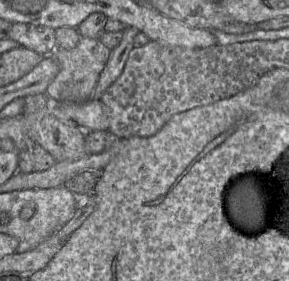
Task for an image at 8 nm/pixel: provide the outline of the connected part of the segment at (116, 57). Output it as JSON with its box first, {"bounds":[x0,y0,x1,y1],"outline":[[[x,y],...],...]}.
{"bounds":[93,27,140,99],"outline":[[[126,27],[120,44],[111,52],[110,58],[101,72],[96,84],[93,99],[100,99],[105,91],[122,74],[130,51],[135,47],[134,38],[140,31],[135,27]]]}

